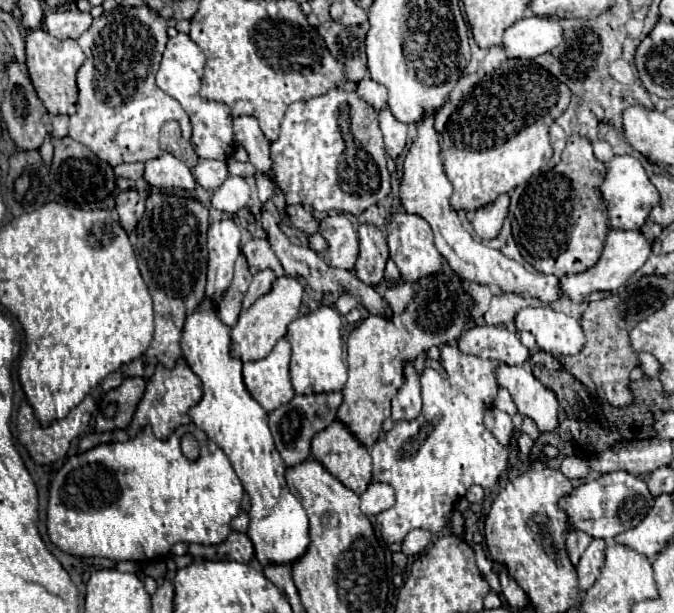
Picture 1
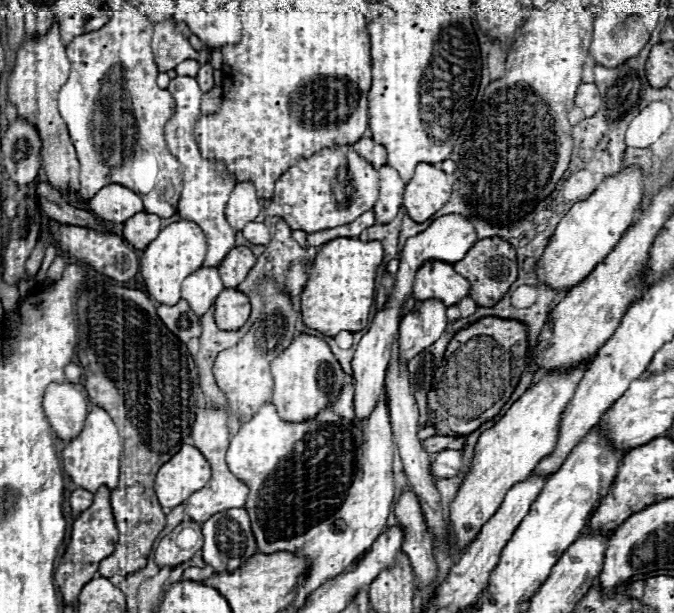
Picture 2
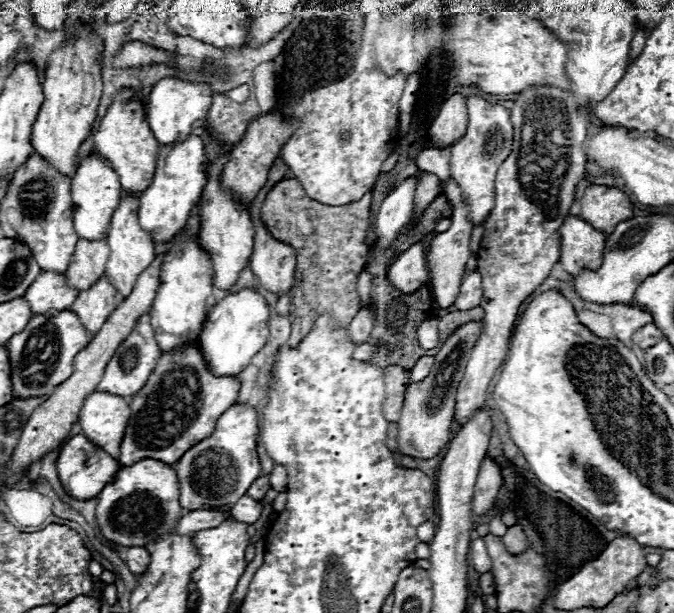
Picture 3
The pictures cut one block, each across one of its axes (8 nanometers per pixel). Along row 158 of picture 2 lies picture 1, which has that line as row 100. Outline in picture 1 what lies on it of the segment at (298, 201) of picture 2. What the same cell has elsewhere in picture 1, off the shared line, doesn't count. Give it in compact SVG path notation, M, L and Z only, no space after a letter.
M350 80L318 98L290 104L280 126L280 136L270 144L270 158L276 186L286 194L288 204L312 206L316 212L336 210L362 214L368 206L378 204L378 200L390 194L390 174L386 170L386 150L378 128L378 112L358 96L356 84Z

